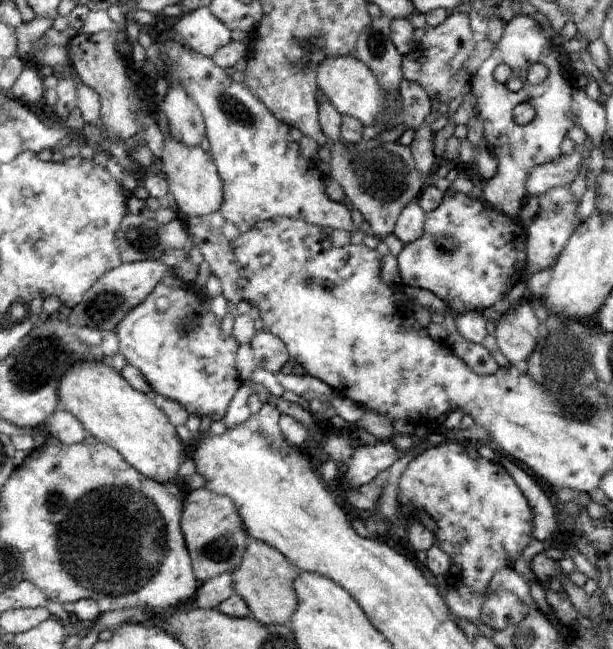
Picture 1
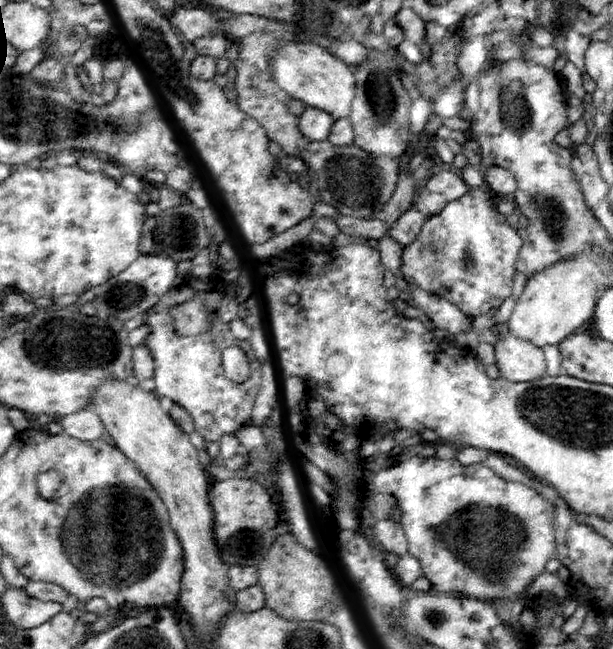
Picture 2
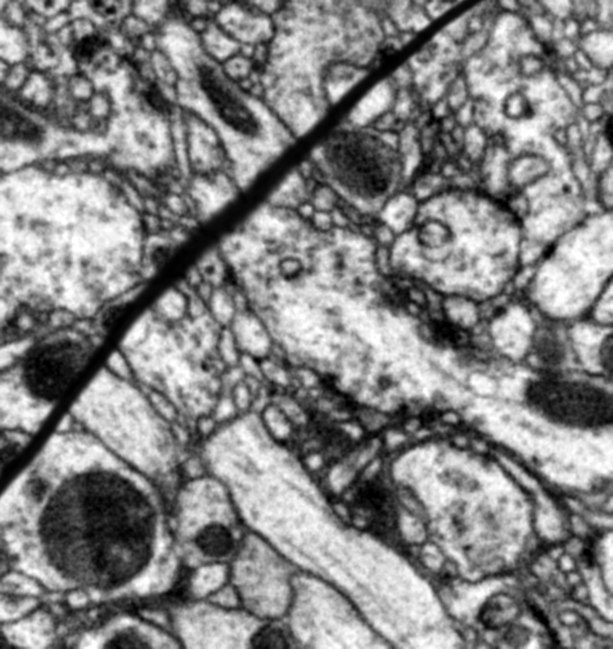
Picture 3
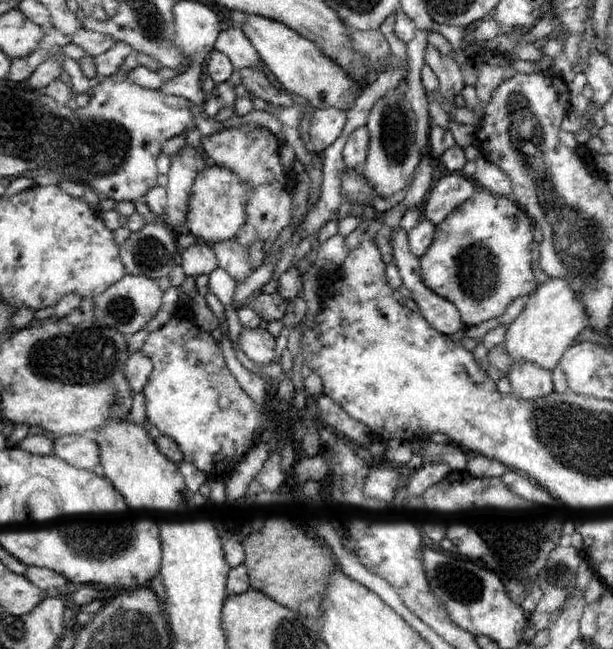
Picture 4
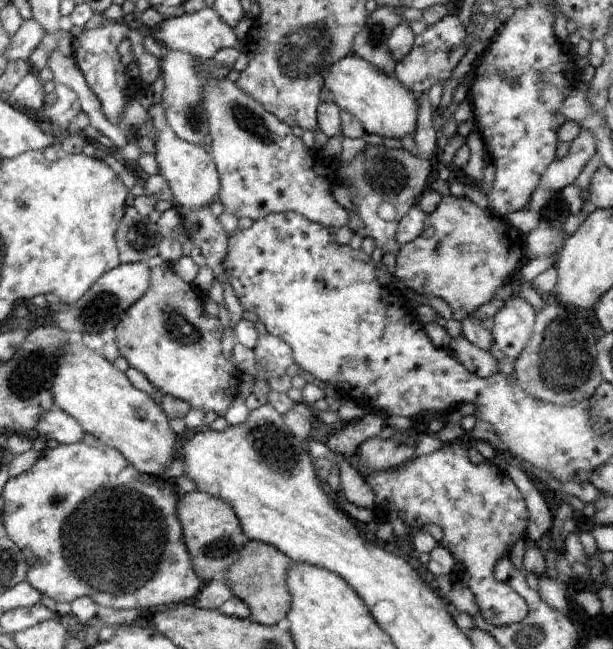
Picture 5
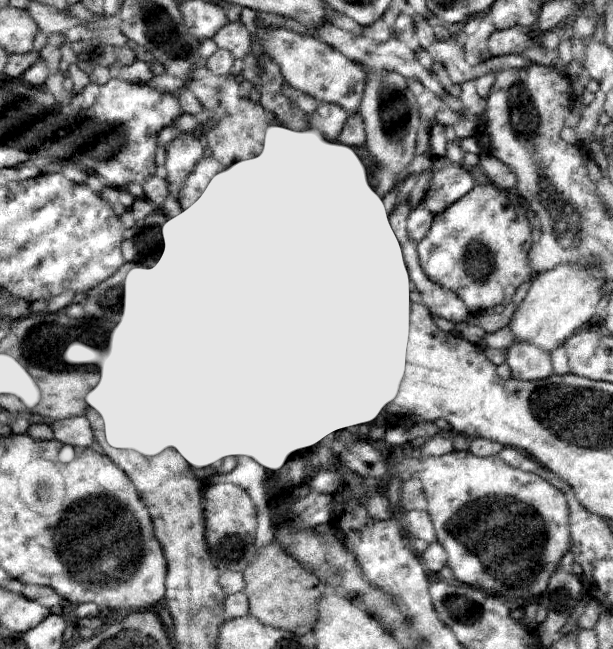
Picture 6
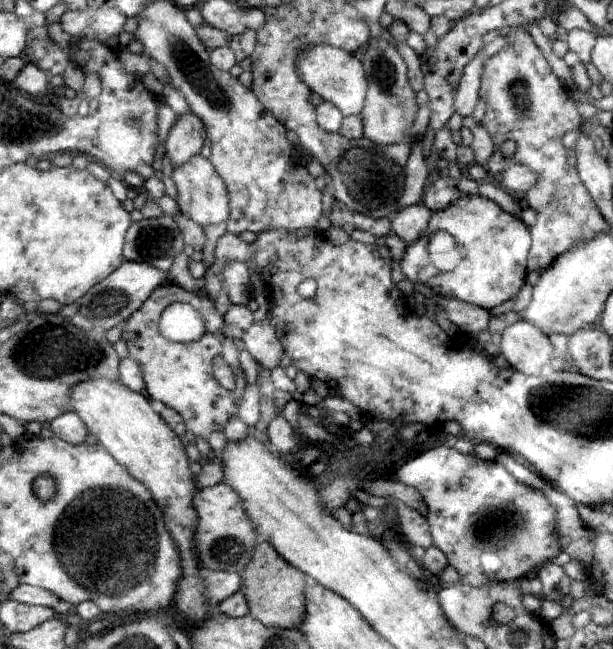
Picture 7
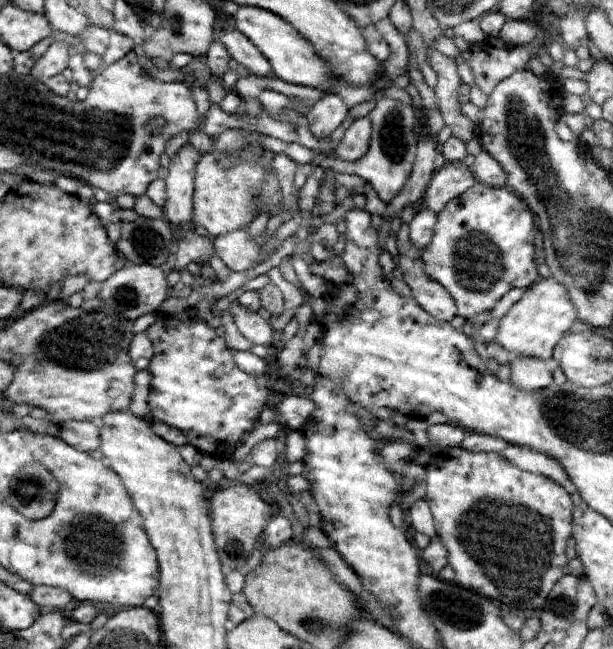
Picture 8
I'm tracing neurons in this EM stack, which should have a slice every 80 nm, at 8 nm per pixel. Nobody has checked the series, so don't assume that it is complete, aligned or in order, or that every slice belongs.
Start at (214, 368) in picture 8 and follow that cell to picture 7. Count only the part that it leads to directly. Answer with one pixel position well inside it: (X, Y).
(178, 374)

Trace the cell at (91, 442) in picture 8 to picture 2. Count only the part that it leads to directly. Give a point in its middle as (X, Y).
(86, 425)

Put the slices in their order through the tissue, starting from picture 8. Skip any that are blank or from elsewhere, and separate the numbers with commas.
8, 4, 6, 2, 7, 3, 1, 5

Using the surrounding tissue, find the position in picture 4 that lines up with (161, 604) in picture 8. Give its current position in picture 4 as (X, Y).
(160, 582)

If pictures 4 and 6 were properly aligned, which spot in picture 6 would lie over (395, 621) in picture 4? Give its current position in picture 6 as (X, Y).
(396, 646)

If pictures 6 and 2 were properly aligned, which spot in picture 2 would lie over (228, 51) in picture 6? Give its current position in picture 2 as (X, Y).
(211, 58)

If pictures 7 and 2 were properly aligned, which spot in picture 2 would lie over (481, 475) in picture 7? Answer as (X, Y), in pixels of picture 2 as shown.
(465, 482)

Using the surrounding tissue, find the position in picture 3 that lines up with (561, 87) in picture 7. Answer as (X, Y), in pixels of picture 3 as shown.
(553, 80)

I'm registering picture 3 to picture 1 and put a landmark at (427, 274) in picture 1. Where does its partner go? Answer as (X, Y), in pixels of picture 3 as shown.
(417, 265)

